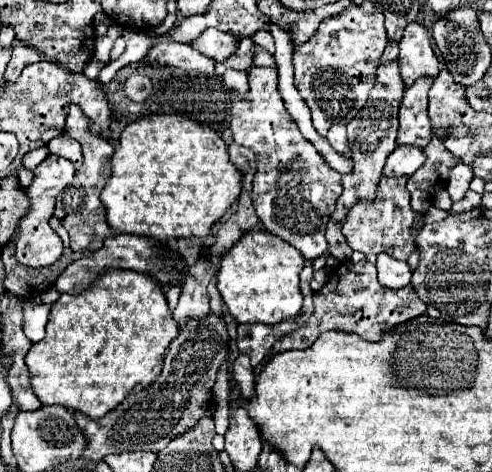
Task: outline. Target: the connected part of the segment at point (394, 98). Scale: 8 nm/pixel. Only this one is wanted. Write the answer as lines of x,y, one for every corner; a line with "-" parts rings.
389,63
387,67
379,67
375,73
375,87
369,91
369,99
363,105
363,109
359,111
359,115
355,115
355,119
351,119
351,123
347,123
347,135
349,135
349,145
351,145
351,159
355,163
353,173
343,175
343,195
339,197
337,209
333,211
329,223
327,223
327,243
329,243
329,253
333,257
337,257
339,261
349,259
353,249
347,245
341,227
345,223
347,213
351,211
351,207
359,201
373,201
377,197
377,185
379,179
383,175
383,165
389,153
395,151
397,143
395,143
395,131
397,131
397,113
399,113
399,103
403,99
403,79
399,79
399,69
397,63

